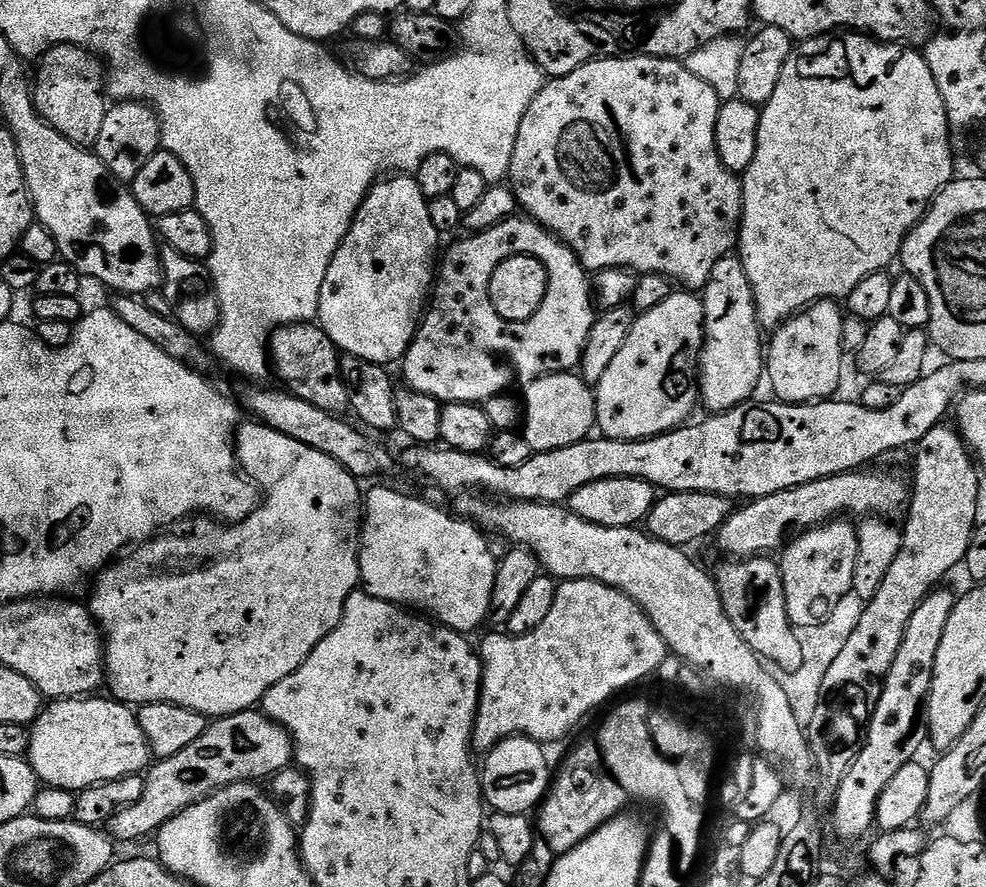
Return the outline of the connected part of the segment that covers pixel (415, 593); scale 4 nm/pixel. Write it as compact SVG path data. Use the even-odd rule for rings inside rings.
M376 488L372 493L367 493L364 502L364 522L360 529L360 582L363 591L369 592L374 598L382 598L391 604L401 605L409 610L415 610L425 617L431 618L435 623L442 624L446 628L452 628L461 634L472 634L483 620L489 619L492 607L490 598L494 594L494 578L498 567L498 557L492 553L492 545L489 537L477 525L467 518L461 518L451 511L443 512L416 496L407 496L404 492L395 492L392 488Z

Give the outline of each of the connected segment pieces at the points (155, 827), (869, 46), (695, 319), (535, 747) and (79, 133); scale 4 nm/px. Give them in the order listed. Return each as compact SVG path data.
M263 711L239 712L213 719L208 728L186 750L165 760L156 760L144 776L142 798L126 810L118 810L106 828L113 841L155 837L160 827L182 810L204 800L217 788L231 784L264 782L293 763L292 735Z
M851 30L841 31L839 34L829 34L826 36L816 36L813 40L805 40L799 45L798 55L786 62L786 66L782 66L782 79L778 81L778 86L774 89L774 98L770 98L770 102L763 105L760 114L760 125L758 126L758 150L754 154L754 162L750 162L750 166L742 174L742 187L744 190L744 214L740 218L740 239L738 241L738 255L742 266L746 270L746 278L750 278L750 286L754 290L754 298L756 299L756 313L758 314L758 322L761 329L775 330L780 327L784 321L789 320L791 316L795 316L797 312L803 312L805 308L809 308L811 304L815 304L818 300L835 300L847 298L850 290L854 290L854 286L858 286L858 282L862 282L862 278L866 278L875 272L883 272L889 266L891 260L895 261L900 254L900 247L904 245L904 240L916 228L916 223L928 213L928 209L933 200L940 191L952 183L954 173L952 173L952 140L950 129L948 127L948 115L946 114L946 106L942 102L942 94L938 94L938 82L934 82L934 74L930 74L930 66L925 62L923 55L904 56L905 49L899 44L889 44L881 42L871 35L861 34Z
M674 290L666 302L658 302L654 310L646 310L639 313L630 330L626 334L626 342L622 342L622 350L618 350L618 355L614 357L614 362L610 362L606 374L594 386L596 394L596 428L599 435L606 440L649 440L651 436L660 436L663 432L672 432L675 428L681 427L689 419L688 416L695 408L698 408L700 398L700 381L698 379L698 369L700 366L700 351L704 345L704 302L699 295L688 290Z
M511 736L509 740L501 740L491 752L482 760L482 787L484 789L484 803L493 813L505 812L506 814L525 814L532 811L543 801L550 787L550 772L548 776L548 756L543 752L537 741L526 736Z
M60 42L43 56L38 67L40 69L34 72L36 111L70 142L81 146L95 145L109 109L109 105L104 104L106 72L101 61L86 48Z

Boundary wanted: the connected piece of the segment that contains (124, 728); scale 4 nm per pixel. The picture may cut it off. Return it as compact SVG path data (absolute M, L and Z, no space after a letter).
M100 698L53 700L41 711L36 723L31 725L32 737L26 759L36 771L41 785L75 794L95 784L143 773L153 763L152 748L142 726L136 721L136 712L115 698L96 699Z

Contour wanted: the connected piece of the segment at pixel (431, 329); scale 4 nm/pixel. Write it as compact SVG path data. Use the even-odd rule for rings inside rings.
M513 218L485 232L465 235L465 240L450 245L445 256L443 253L430 293L430 303L402 361L403 383L407 387L430 394L444 404L483 405L491 396L505 395L516 383L526 386L543 376L579 369L584 347L598 315L593 281L580 265L580 259L559 236L531 218L520 219ZM512 252L536 252L536 256L544 256L544 261L550 266L548 293L542 302L542 310L538 310L532 324L504 324L504 320L499 320L496 312L488 308L488 276L492 276L492 267Z

